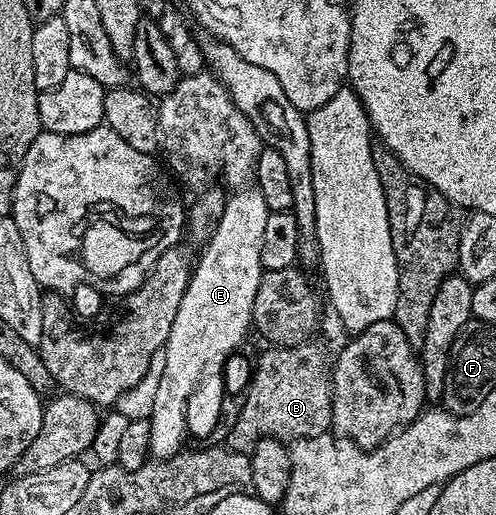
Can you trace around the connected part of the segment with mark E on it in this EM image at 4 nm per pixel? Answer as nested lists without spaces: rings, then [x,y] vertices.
[[[254,186],[240,187],[233,196],[227,196],[223,202],[223,213],[217,222],[215,232],[211,235],[211,239],[206,241],[203,257],[198,257],[197,263],[194,265],[191,273],[191,281],[185,290],[185,298],[181,298],[181,306],[177,309],[177,318],[173,318],[173,330],[169,330],[169,338],[167,345],[163,347],[163,356],[166,359],[165,372],[158,383],[157,398],[154,399],[153,410],[150,417],[151,422],[151,456],[155,458],[166,458],[168,456],[176,456],[184,447],[183,444],[187,440],[187,436],[207,436],[211,431],[219,428],[219,416],[223,413],[225,401],[223,401],[223,367],[227,364],[227,359],[235,352],[235,347],[243,340],[247,328],[252,327],[251,311],[253,310],[253,298],[257,298],[257,286],[261,282],[265,271],[261,262],[261,237],[265,235],[265,218],[268,211],[265,206],[265,198],[261,198],[261,190]]]

